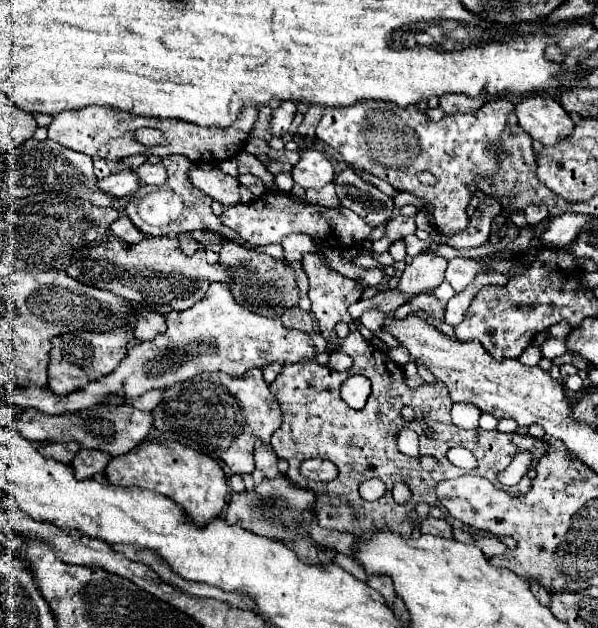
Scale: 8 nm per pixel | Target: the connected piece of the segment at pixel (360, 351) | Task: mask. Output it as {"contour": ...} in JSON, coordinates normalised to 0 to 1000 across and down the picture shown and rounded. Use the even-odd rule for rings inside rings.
{"contour":[[[508,404],[508,408],[505,408],[505,424],[508,424],[508,430],[512,430],[512,436],[515,436],[515,443],[518,443],[518,465],[515,465],[515,475],[522,478],[522,500],[525,500],[525,506],[532,510],[535,529],[538,529],[538,532],[559,532],[559,538],[562,538],[559,519],[562,519],[565,513],[579,513],[579,516],[585,519],[585,532],[572,541],[572,554],[569,554],[569,557],[579,561],[579,564],[585,564],[585,567],[592,570],[592,583],[589,583],[585,589],[579,589],[579,592],[559,592],[559,589],[552,589],[548,583],[535,583],[525,570],[508,570],[508,573],[495,576],[495,580],[475,583],[472,592],[468,592],[468,599],[452,611],[452,624],[458,627],[458,634],[462,634],[462,640],[468,643],[468,653],[472,653],[472,675],[468,675],[468,682],[455,691],[455,710],[458,710],[462,723],[465,723],[465,729],[472,729],[472,732],[478,732],[478,736],[485,739],[478,758],[482,758],[492,771],[498,771],[498,774],[505,774],[505,777],[518,777],[522,783],[532,787],[532,790],[528,790],[528,803],[522,806],[532,834],[535,834],[538,841],[552,841],[552,844],[595,847],[595,850],[602,850],[602,854],[609,854],[609,857],[619,857],[619,847],[622,847],[622,844],[635,844],[635,841],[645,838],[649,844],[659,844],[659,847],[669,850],[672,857],[686,857],[689,841],[672,841],[672,828],[679,825],[682,812],[686,812],[692,803],[699,803],[699,799],[726,803],[726,783],[722,783],[726,774],[729,774],[736,764],[742,764],[742,761],[763,761],[763,758],[769,758],[769,745],[756,742],[756,739],[749,736],[749,729],[746,729],[749,713],[756,713],[759,707],[773,707],[776,713],[783,713],[783,717],[796,726],[799,742],[791,747],[793,756],[814,761],[831,777],[858,790],[878,787],[883,782],[886,768],[893,763],[895,742],[900,732],[906,729],[906,720],[913,717],[913,701],[896,701],[896,697],[890,697],[890,694],[883,694],[883,691],[880,691],[880,694],[870,694],[870,691],[839,691],[839,688],[816,688],[816,685],[769,685],[769,682],[763,682],[763,678],[756,675],[756,669],[753,669],[756,640],[753,640],[753,634],[749,634],[749,627],[746,627],[746,615],[742,615],[739,608],[729,605],[726,611],[706,611],[702,618],[686,621],[686,618],[679,615],[676,602],[672,602],[672,586],[669,586],[662,576],[656,576],[656,573],[649,570],[649,564],[639,564],[639,557],[629,557],[625,551],[619,551],[619,548],[602,535],[602,529],[599,529],[592,510],[589,510],[585,500],[582,500],[582,487],[602,478],[609,459],[605,459],[599,449],[592,449],[592,446],[585,446],[585,443],[579,443],[579,439],[559,433],[559,430],[552,430],[552,424],[545,420],[545,414],[542,414],[535,404]],[[592,596],[609,596],[609,599],[622,608],[622,627],[619,627],[619,634],[615,634],[609,653],[589,653],[589,650],[569,634],[569,611],[572,611],[579,602],[592,599]],[[676,646],[686,646],[686,650],[692,653],[692,669],[689,669],[689,672],[682,672],[682,669],[672,666],[672,650],[676,650]],[[706,656],[712,656],[716,666],[706,666]],[[666,678],[682,678],[682,682],[689,682],[689,685],[699,688],[699,694],[702,694],[702,726],[722,726],[722,729],[732,736],[732,745],[729,745],[729,748],[716,748],[716,752],[706,755],[702,748],[696,748],[696,745],[686,742],[689,736],[702,736],[702,729],[682,729],[682,726],[676,726],[676,723],[666,720],[662,704],[652,697],[652,685],[662,685]],[[716,685],[722,685],[722,694],[712,691]],[[876,717],[886,720],[891,726],[888,745],[883,748],[880,758],[876,758],[876,764],[855,777],[846,777],[846,774],[833,771],[829,761],[833,752],[843,748],[843,745],[856,736],[856,729],[860,729],[866,720],[876,720]],[[515,729],[542,729],[542,732],[559,736],[562,745],[565,745],[565,758],[562,758],[555,768],[525,768],[525,764],[508,761],[508,758],[502,755],[502,739],[505,739],[508,732],[515,732]],[[615,761],[635,761],[635,764],[642,764],[642,771],[645,771],[645,787],[642,787],[635,796],[612,799],[612,796],[599,787],[599,774],[602,774],[609,764],[615,764]],[[662,768],[676,768],[676,771],[686,777],[686,783],[689,783],[689,793],[686,793],[679,803],[662,803],[659,793],[656,793],[656,774],[659,774]]]}

